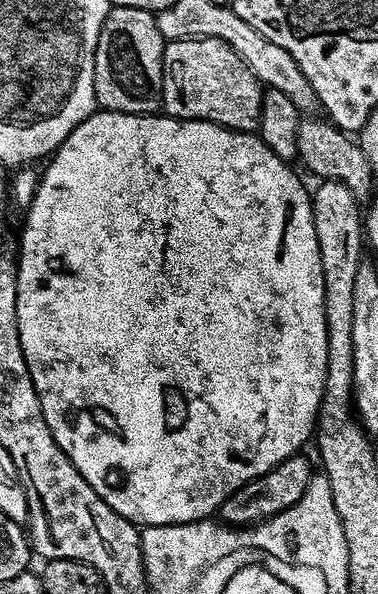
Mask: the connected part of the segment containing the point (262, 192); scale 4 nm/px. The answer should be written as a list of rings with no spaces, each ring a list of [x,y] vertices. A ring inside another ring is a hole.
[[[111,109],[96,111],[88,119],[81,121],[62,144],[54,150],[49,158],[50,166],[40,173],[38,190],[32,203],[25,210],[26,226],[22,229],[22,246],[16,252],[16,319],[20,331],[20,347],[24,351],[24,363],[28,363],[28,375],[32,375],[32,383],[36,387],[36,395],[40,399],[40,411],[44,411],[44,423],[48,423],[48,431],[52,431],[52,439],[68,455],[68,459],[84,475],[88,487],[112,507],[112,511],[128,519],[133,525],[147,527],[150,525],[183,525],[193,521],[207,520],[222,508],[224,499],[235,493],[244,483],[272,471],[284,459],[295,456],[306,440],[311,440],[318,420],[318,408],[322,405],[322,396],[326,394],[326,364],[328,363],[328,335],[324,323],[324,271],[320,267],[320,243],[316,239],[316,223],[314,222],[314,203],[311,190],[290,170],[287,162],[281,161],[263,143],[257,132],[241,133],[235,129],[226,129],[216,123],[207,121],[182,121],[178,117],[167,117],[153,113],[117,113]]]

